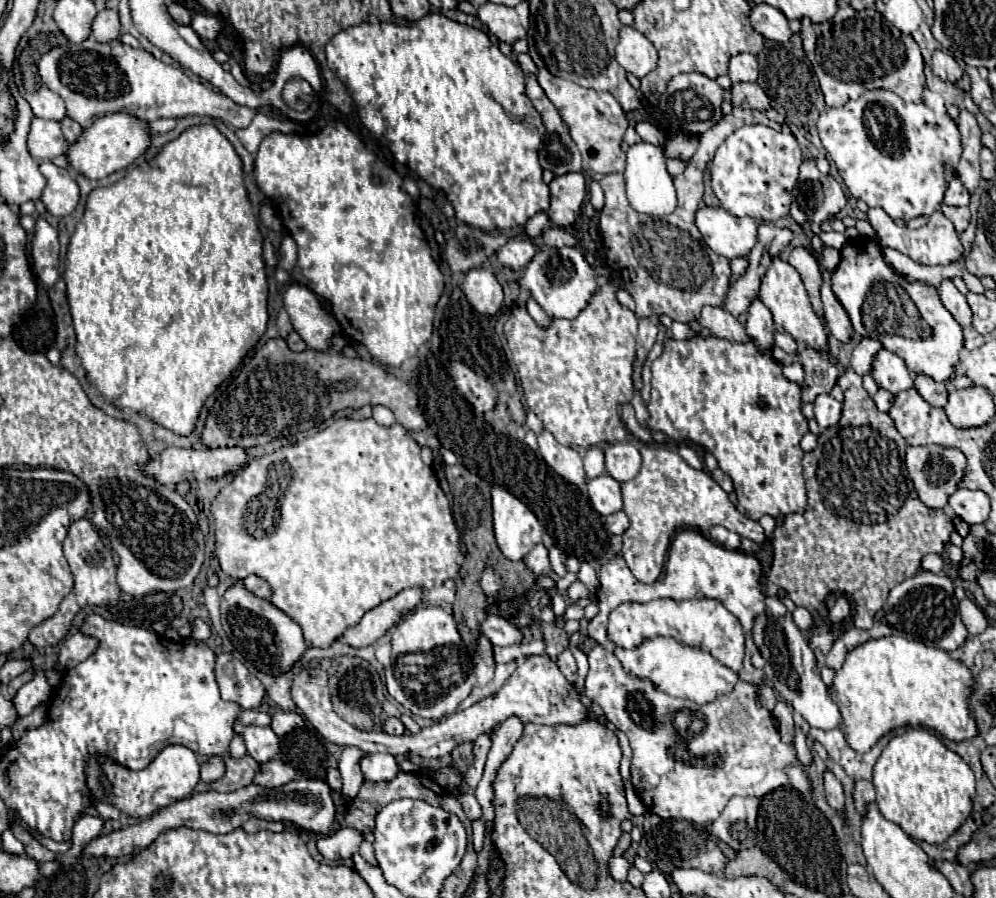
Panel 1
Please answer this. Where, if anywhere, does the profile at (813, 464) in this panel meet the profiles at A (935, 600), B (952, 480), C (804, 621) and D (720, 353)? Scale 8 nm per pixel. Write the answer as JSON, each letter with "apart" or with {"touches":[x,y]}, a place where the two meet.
{"A":{"touches":[883,604]},"B":{"touches":[926,505]},"C":{"touches":[805,607]},"D":{"touches":[805,490]}}

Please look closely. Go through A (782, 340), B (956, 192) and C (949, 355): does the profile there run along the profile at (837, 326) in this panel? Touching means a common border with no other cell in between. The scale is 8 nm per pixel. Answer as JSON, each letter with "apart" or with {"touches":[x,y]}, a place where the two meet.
{"A":"apart","B":"apart","C":{"touches":[841,304]}}

